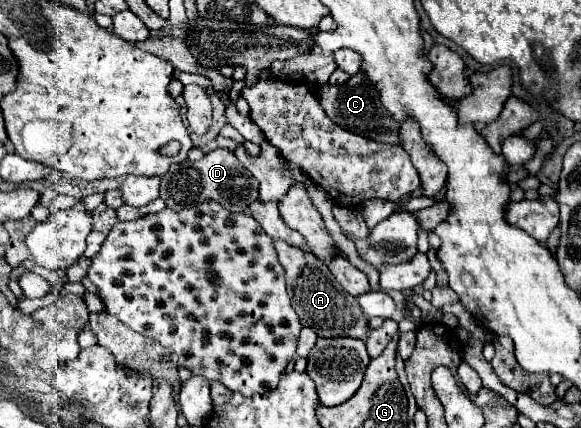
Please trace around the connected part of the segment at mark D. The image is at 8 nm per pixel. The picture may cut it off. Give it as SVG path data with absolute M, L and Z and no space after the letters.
M216 149L206 153L200 161L182 161L170 165L160 183L160 199L166 201L168 209L184 209L198 205L200 201L218 201L230 211L244 211L252 201L258 199L258 179L234 157L230 149Z

